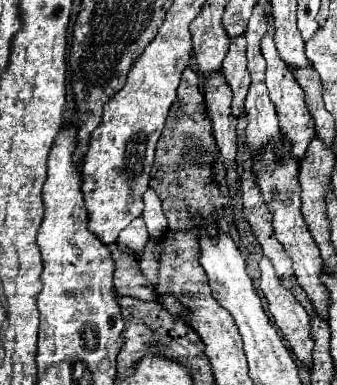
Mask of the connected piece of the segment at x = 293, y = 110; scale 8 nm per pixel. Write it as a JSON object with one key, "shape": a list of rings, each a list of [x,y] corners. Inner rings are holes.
{"shape":[[[269,18],[269,30],[267,34],[261,38],[261,54],[263,58],[267,60],[267,90],[269,90],[269,96],[271,96],[271,102],[275,104],[277,108],[277,116],[279,116],[279,122],[281,122],[281,132],[283,136],[287,136],[293,144],[293,150],[291,154],[301,160],[301,156],[305,154],[311,138],[315,136],[315,122],[305,106],[305,94],[301,90],[301,86],[297,84],[297,80],[293,78],[291,70],[287,68],[287,64],[279,58],[279,52],[275,48],[275,42],[273,42],[273,34],[275,34],[275,28],[273,28],[273,18]]]}

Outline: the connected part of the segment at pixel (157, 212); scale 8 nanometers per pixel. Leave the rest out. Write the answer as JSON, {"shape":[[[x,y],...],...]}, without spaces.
{"shape":[[[149,188],[143,196],[143,204],[145,204],[145,210],[143,210],[143,220],[147,224],[147,230],[149,230],[149,236],[151,238],[161,238],[163,232],[167,230],[167,218],[161,210],[161,200],[159,196]]]}

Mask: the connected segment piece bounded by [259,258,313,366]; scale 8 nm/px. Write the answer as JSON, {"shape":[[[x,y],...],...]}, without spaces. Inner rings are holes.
{"shape":[[[261,258],[259,262],[261,268],[261,278],[259,278],[259,288],[263,290],[267,302],[269,302],[269,312],[275,318],[277,328],[281,330],[283,338],[289,342],[293,354],[307,366],[311,366],[311,350],[313,342],[309,338],[309,314],[307,310],[295,300],[295,296],[279,282],[271,262],[267,258]]]}

